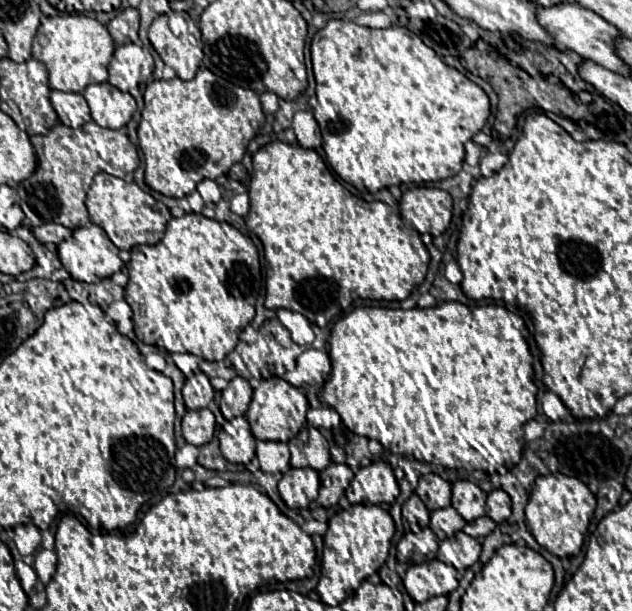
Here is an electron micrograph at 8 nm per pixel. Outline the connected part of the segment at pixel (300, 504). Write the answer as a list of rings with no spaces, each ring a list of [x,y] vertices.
[[[290,468],[278,482],[278,492],[288,508],[308,508],[316,500],[320,478],[314,468]]]

